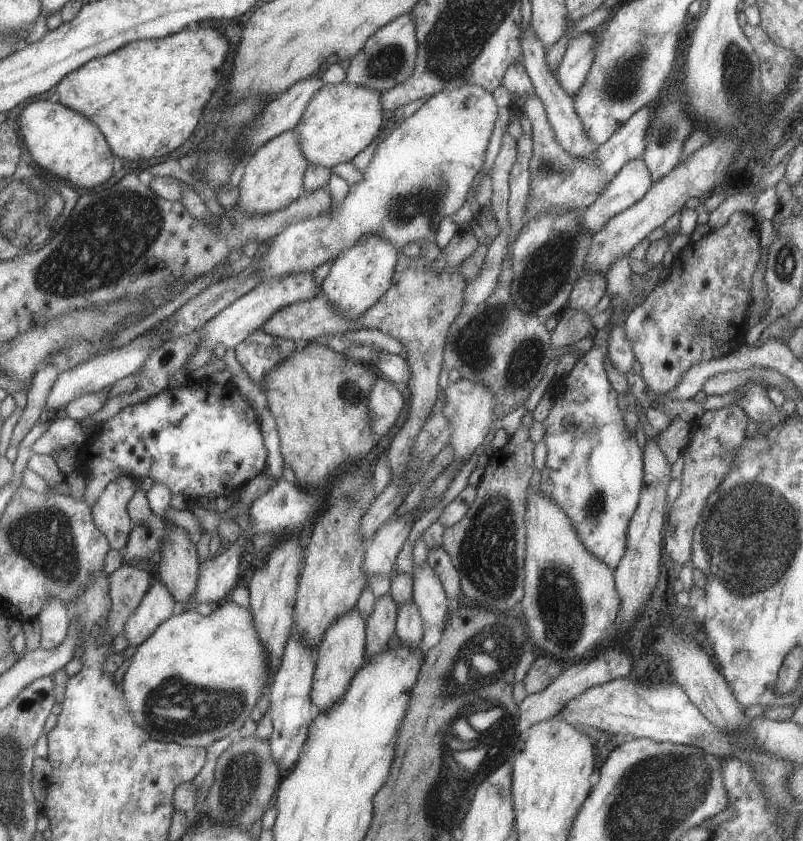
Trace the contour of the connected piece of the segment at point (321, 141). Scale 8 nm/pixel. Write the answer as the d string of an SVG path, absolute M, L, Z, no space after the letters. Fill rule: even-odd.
M347 82L323 83L307 102L296 124L297 144L308 164L330 169L337 163L349 162L375 136L381 134L386 115L381 108L380 93Z

